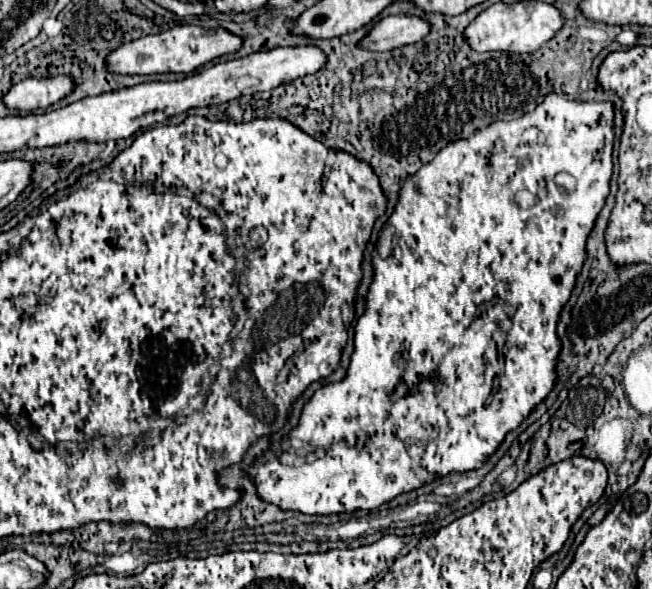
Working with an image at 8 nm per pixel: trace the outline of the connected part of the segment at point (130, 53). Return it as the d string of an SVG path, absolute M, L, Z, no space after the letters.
M174 26L158 34L142 36L138 40L126 42L118 46L110 56L106 56L106 68L116 74L164 74L164 72L178 72L190 74L202 64L224 56L234 54L242 46L242 38L234 36L224 28L200 28L200 26Z

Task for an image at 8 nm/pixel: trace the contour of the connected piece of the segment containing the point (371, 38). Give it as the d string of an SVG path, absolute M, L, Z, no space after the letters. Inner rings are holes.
M386 16L372 26L372 30L358 42L360 48L372 52L388 52L422 40L430 32L430 24L422 18Z

